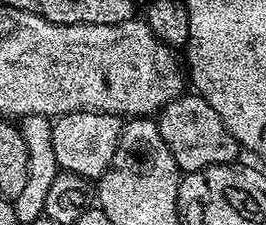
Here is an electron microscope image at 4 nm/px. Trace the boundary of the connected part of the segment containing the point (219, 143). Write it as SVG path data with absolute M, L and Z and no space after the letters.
M190 91L172 99L157 114L156 120L160 135L164 135L164 143L168 143L168 151L172 151L172 159L176 159L183 174L239 160L240 146L237 139L232 131L228 131L228 127L224 127L224 119L220 119L220 115L216 115L216 111L212 111L212 107L197 92Z

